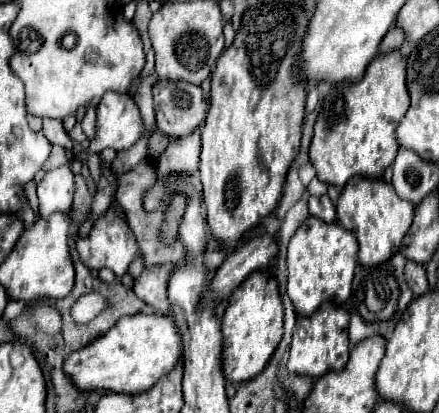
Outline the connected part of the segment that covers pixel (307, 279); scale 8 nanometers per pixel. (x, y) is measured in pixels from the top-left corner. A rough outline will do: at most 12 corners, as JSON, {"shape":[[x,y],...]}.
{"shape":[[308,217],[288,243],[288,297],[300,317],[344,305],[356,237]]}

